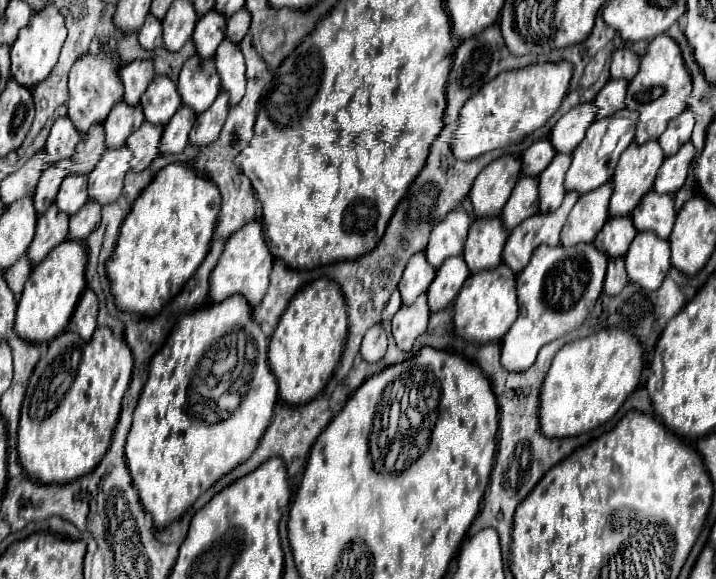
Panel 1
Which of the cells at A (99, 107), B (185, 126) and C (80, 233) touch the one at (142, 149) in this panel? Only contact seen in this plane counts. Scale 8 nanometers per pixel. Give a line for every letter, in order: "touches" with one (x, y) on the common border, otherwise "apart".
A: apart
B: touches (160, 139)
C: apart

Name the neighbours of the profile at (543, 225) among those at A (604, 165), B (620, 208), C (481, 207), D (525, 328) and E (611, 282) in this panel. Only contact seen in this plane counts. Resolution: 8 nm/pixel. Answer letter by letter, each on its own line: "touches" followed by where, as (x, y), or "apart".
A: touches (575, 191)
B: apart
C: apart
D: touches (535, 250)
E: apart

